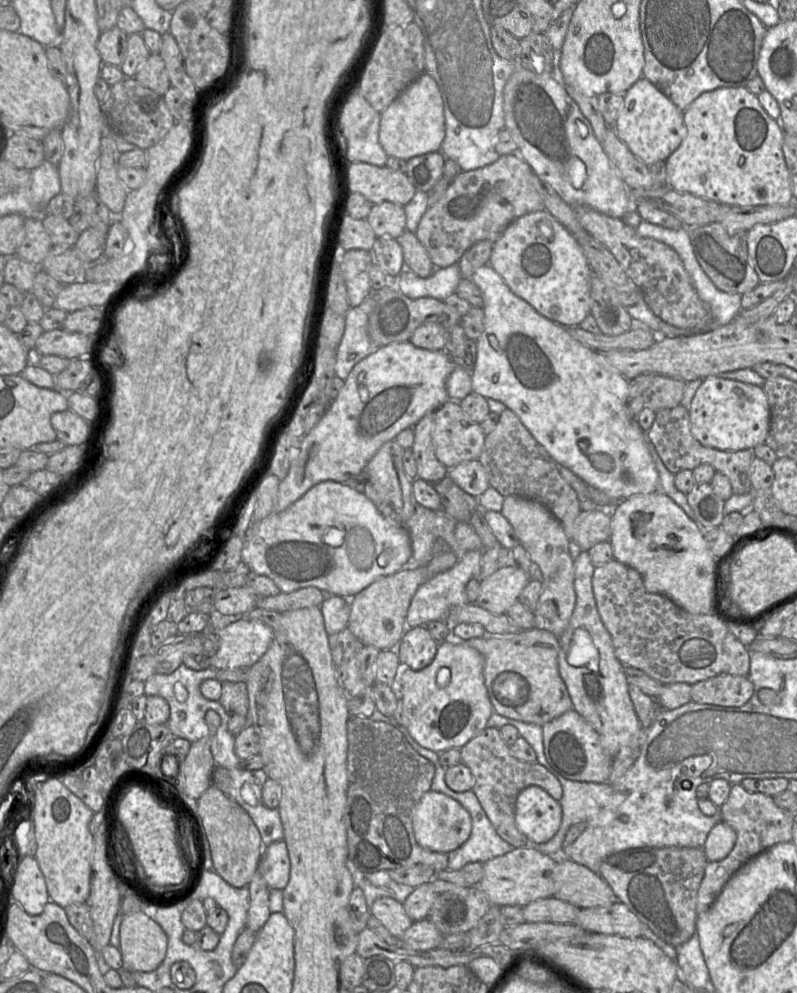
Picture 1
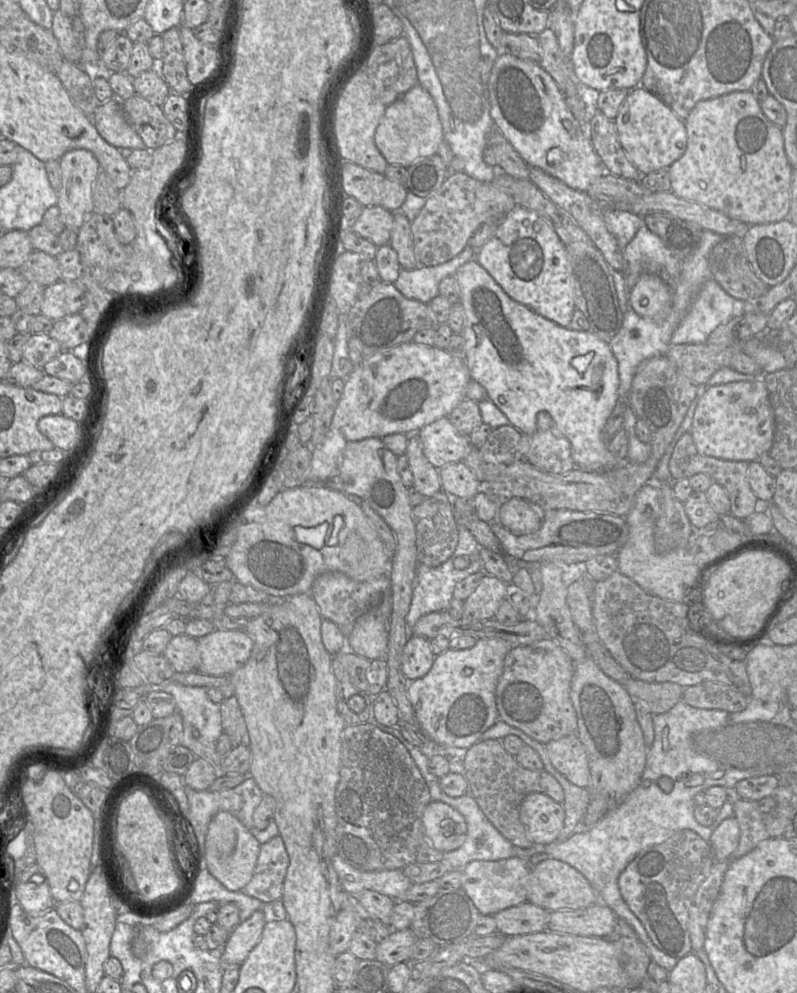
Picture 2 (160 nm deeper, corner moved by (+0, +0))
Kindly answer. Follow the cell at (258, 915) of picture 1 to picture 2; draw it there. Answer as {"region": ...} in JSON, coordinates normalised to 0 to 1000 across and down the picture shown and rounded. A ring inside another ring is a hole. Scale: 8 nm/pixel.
{"region":[[[329,916],[320,917],[310,926],[289,938],[277,964],[280,979],[289,971],[302,972],[321,953],[334,931]]]}

